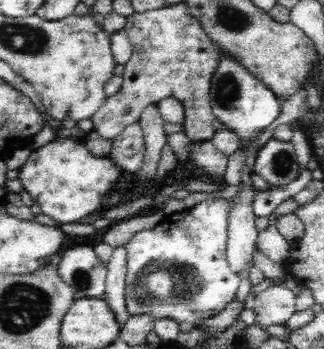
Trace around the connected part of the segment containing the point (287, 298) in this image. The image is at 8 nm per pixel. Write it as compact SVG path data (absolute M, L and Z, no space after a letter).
M284 285L269 286L249 304L255 314L254 324L265 331L271 325L284 325L295 312L295 301L292 291Z

